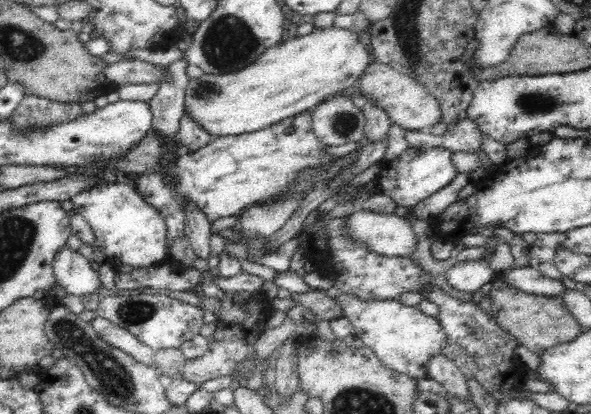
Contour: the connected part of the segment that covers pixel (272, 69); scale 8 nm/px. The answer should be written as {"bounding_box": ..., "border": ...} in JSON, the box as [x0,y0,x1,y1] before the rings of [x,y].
{"bounding_box":[184,28,375,137],"border":[[[336,28],[314,29],[311,34],[286,40],[268,48],[255,62],[229,74],[204,74],[190,79],[184,97],[185,112],[200,124],[204,131],[216,137],[232,137],[265,130],[285,118],[290,118],[320,104],[326,97],[347,92],[360,79],[364,70],[375,60],[368,35],[356,35],[350,30]]]}

